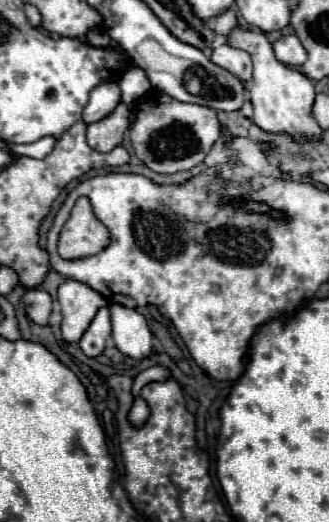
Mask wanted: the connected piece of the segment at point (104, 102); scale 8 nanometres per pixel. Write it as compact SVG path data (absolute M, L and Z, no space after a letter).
M109 81L109 83L101 83L91 91L89 103L83 109L83 123L91 125L97 123L101 119L105 119L107 115L111 115L115 111L115 107L121 103L121 91L119 85Z

